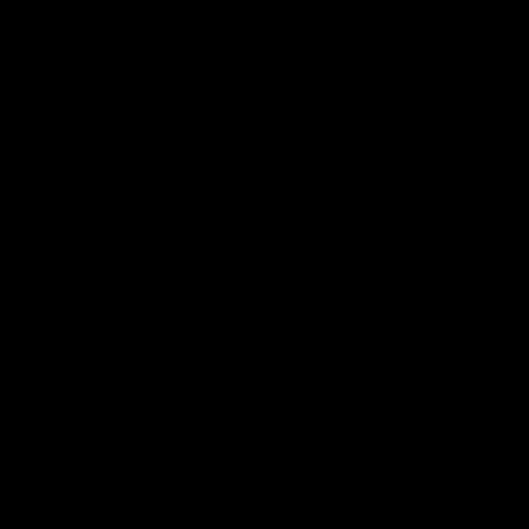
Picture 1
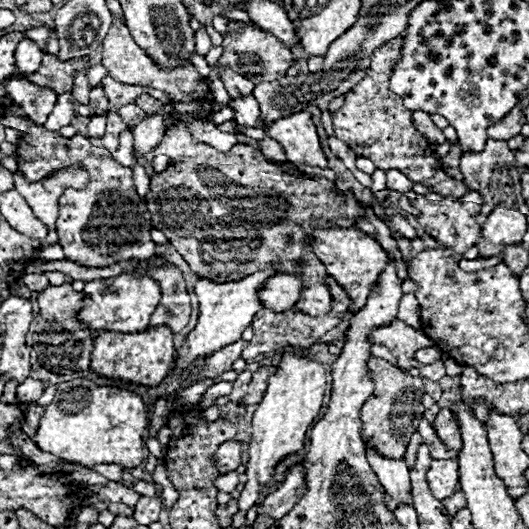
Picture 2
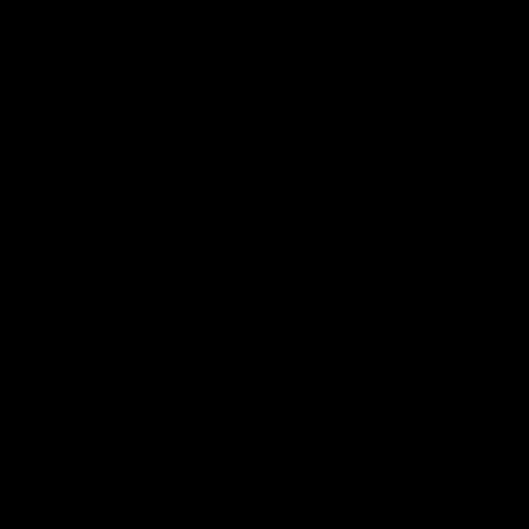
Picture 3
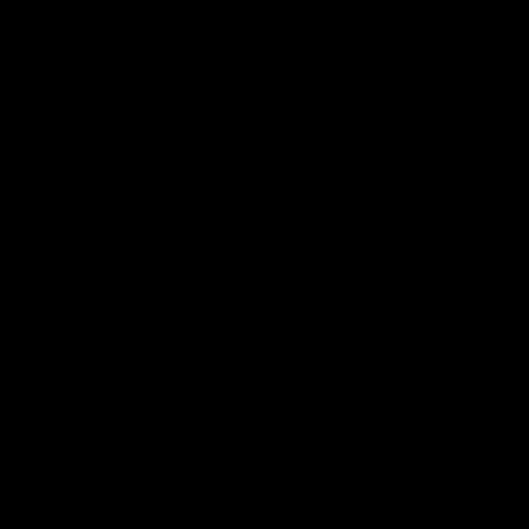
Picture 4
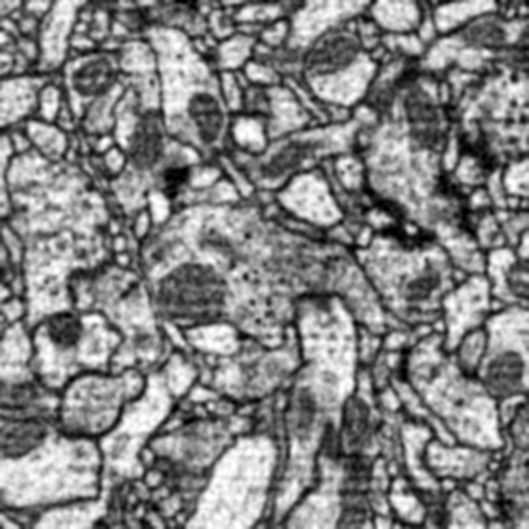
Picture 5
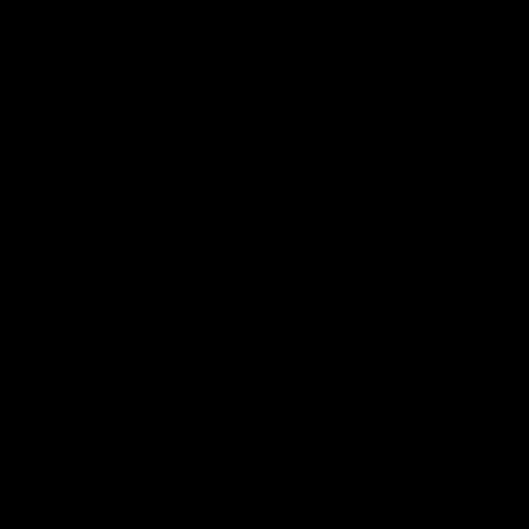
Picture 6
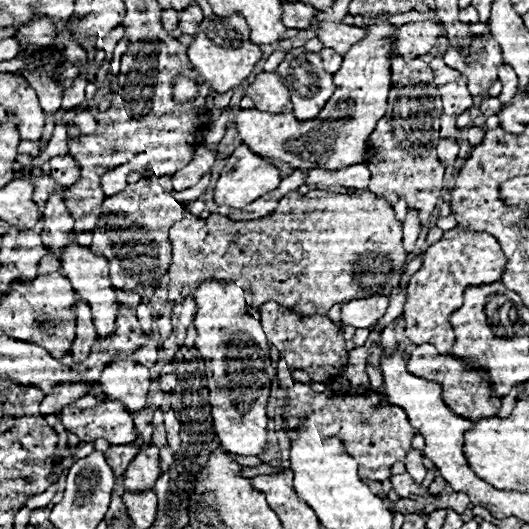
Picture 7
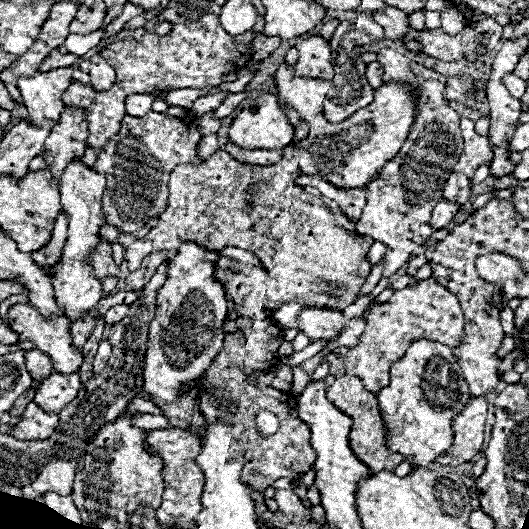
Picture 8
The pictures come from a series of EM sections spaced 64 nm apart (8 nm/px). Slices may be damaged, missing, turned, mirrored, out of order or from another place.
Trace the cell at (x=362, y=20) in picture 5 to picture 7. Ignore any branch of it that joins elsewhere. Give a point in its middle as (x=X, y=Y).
(x=188, y=20)

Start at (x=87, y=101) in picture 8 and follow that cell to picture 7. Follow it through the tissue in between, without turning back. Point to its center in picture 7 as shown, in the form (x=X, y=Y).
(x=42, y=185)

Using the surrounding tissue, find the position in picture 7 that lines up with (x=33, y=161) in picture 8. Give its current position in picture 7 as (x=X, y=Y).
(x=35, y=273)

